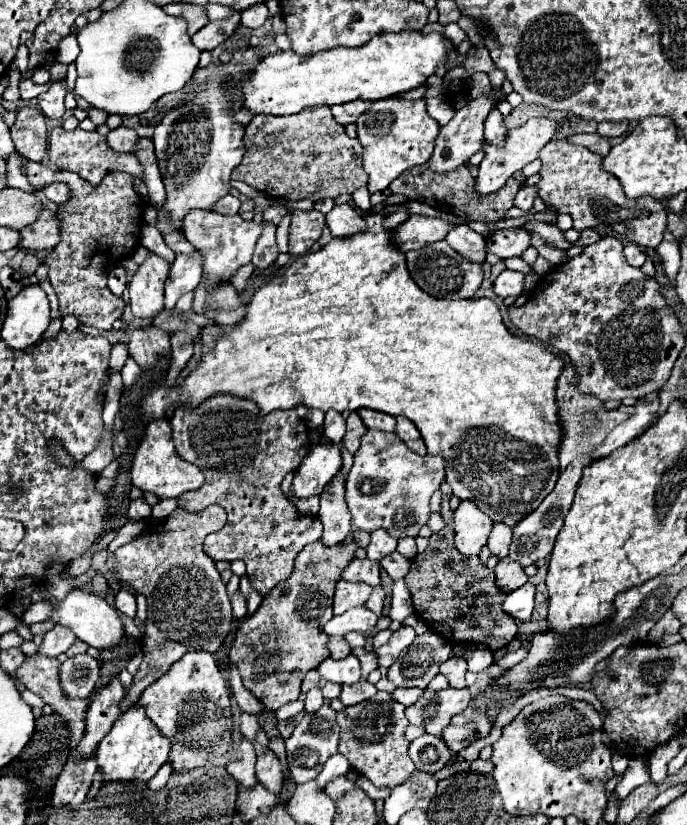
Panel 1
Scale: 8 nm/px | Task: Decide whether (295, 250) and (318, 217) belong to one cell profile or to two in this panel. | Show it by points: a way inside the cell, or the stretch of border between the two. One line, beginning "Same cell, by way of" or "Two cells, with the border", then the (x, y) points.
Same cell, by way of (303, 227)

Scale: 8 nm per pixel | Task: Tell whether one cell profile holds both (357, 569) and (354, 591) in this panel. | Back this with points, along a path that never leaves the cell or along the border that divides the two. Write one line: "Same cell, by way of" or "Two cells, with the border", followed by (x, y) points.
Two cells, with the border (342, 579), (347, 580), (348, 582), (363, 582), (364, 584), (369, 584), (371, 587), (373, 587)

